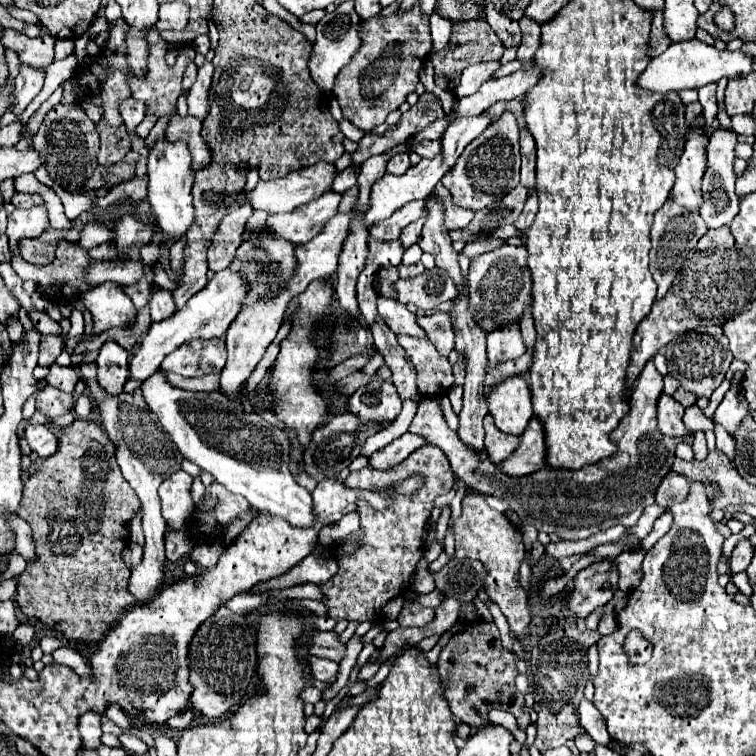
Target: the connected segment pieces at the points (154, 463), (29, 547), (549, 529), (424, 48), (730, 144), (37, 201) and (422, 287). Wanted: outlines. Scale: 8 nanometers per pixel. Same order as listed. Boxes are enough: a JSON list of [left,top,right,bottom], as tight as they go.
[[80,364,184,602],[8,518,36,562],[410,358,680,540],[334,6,432,132],[700,128,740,230],[12,192,44,208],[392,268,456,310]]

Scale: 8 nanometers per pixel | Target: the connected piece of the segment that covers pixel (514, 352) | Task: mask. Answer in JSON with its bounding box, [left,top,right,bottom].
[488,322,526,364]

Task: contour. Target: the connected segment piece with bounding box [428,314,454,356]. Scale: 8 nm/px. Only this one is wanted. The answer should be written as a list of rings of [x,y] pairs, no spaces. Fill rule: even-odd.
[[[444,314],[444,332],[428,332],[428,336],[432,336],[432,342],[436,344],[436,350],[440,350],[440,354],[450,354],[450,350],[454,348],[454,330],[450,326],[448,314]]]

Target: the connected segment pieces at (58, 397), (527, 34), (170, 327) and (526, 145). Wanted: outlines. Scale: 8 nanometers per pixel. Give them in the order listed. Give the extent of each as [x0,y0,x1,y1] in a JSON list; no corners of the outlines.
[[36,386,74,418],[518,18,540,66],[128,268,250,380],[520,128,536,188]]

